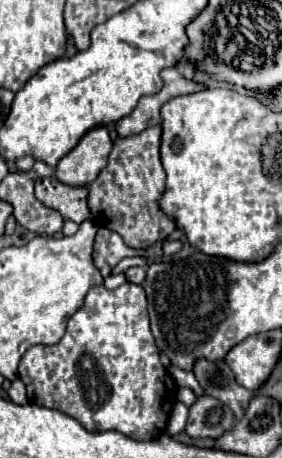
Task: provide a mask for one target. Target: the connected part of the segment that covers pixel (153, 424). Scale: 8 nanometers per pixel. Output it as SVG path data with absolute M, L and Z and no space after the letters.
M123 283L121 287L117 289L107 289L103 285L99 287L91 287L87 297L85 297L85 305L69 319L67 323L67 331L65 331L65 337L55 343L55 345L35 345L31 349L27 349L27 353L21 357L19 361L19 371L17 371L19 379L25 383L27 387L27 397L31 403L35 405L43 405L43 407L49 407L49 409L59 409L63 413L67 413L69 417L77 419L87 431L119 431L131 439L155 439L159 433L165 431L167 427L167 417L169 417L169 411L175 403L175 395L177 395L177 385L173 381L173 377L167 373L167 369L161 365L161 357L159 357L159 349L155 347L155 341L153 341L153 335L151 335L151 329L149 329L149 317L147 317L147 299L145 299L145 291L141 285L133 285L133 283Z

